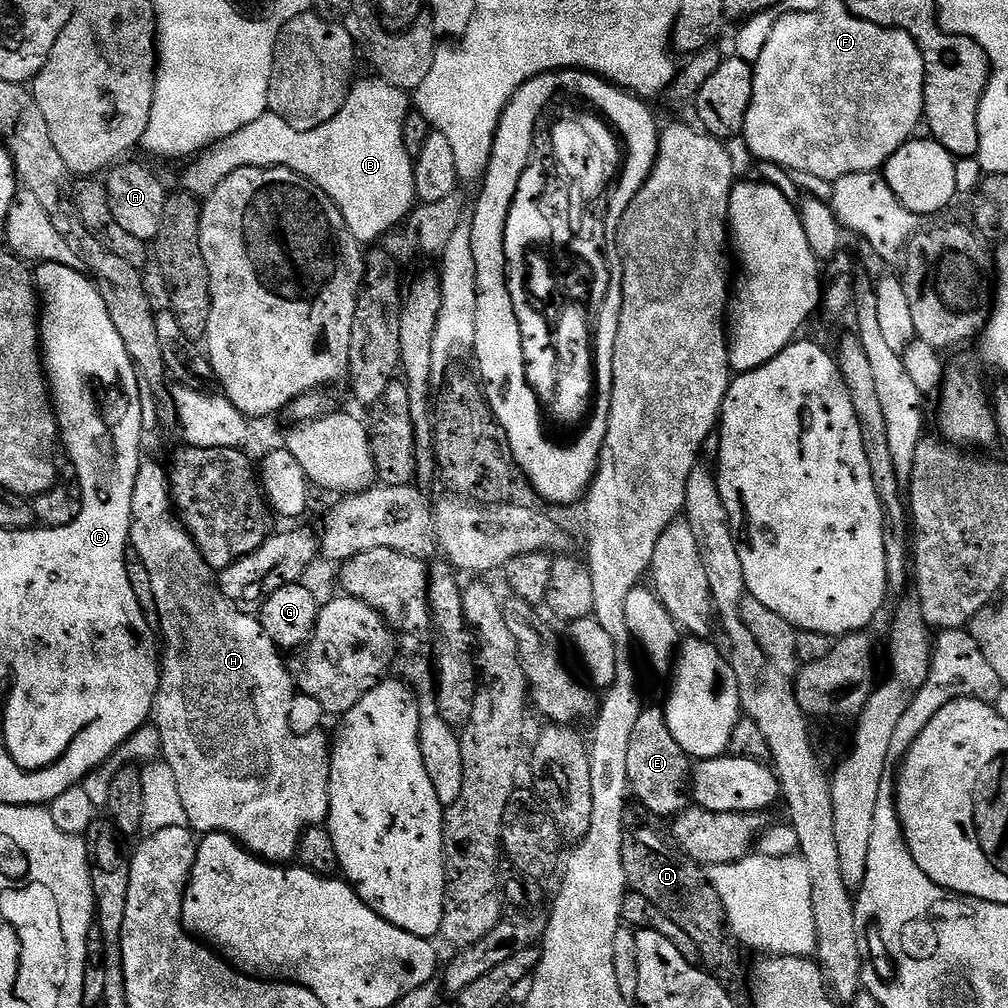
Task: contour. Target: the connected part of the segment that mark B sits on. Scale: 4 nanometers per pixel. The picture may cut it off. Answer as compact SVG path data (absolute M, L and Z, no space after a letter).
M357 79L342 110L338 110L330 122L314 130L299 132L282 118L265 114L250 122L250 126L242 126L242 130L217 140L189 163L193 164L184 172L183 191L197 198L207 198L218 190L218 186L222 186L222 182L226 182L226 178L230 178L230 174L243 168L289 168L299 176L305 176L315 188L322 189L336 203L350 234L354 234L361 245L368 246L371 240L379 241L407 221L417 203L418 181L414 157L406 150L404 141L404 123L410 115L409 93L390 86L385 80L371 79Z

